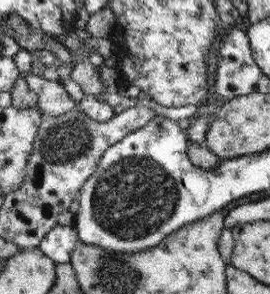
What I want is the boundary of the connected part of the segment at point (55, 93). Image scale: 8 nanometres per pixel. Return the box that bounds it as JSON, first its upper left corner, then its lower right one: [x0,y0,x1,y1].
[21,72,76,116]

